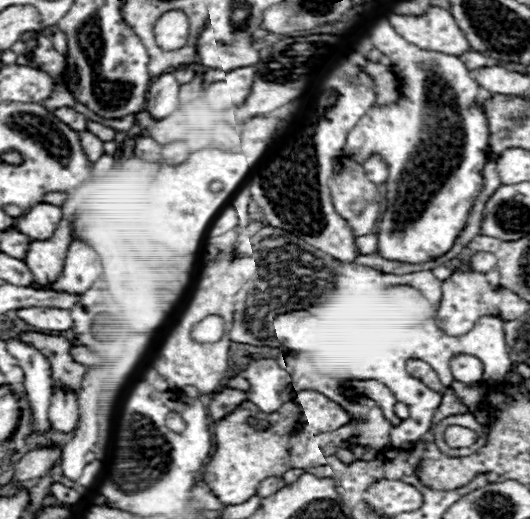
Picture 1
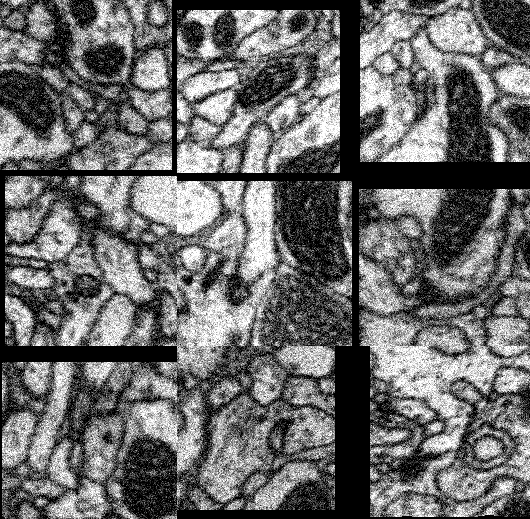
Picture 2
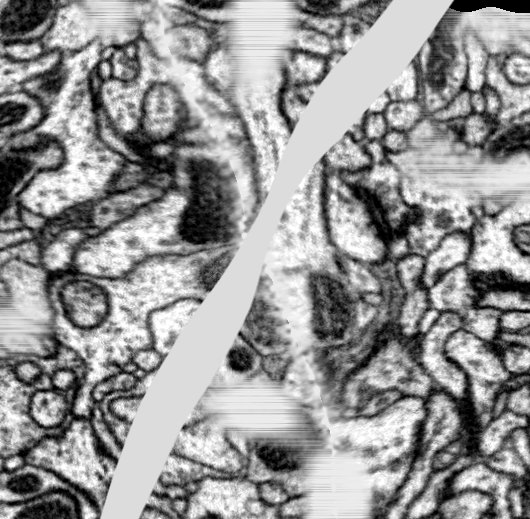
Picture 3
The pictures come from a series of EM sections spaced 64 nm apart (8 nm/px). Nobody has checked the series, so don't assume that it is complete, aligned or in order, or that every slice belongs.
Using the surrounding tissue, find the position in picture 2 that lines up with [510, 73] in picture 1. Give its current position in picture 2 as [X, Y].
[529, 76]

